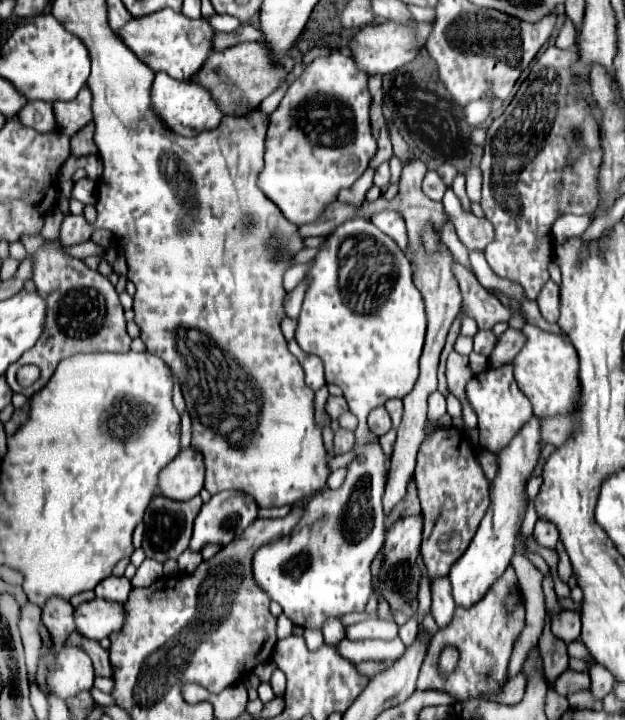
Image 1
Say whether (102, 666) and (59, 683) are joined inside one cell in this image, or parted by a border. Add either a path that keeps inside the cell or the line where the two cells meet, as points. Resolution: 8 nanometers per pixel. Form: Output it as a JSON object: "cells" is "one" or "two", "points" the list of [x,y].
{"cells":"two","points":[[68,643],[71,645],[81,645],[81,649],[85,650],[85,653],[88,654],[88,656],[92,659],[92,664],[95,670],[95,677]]}

